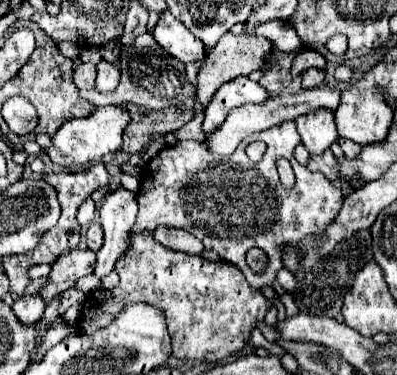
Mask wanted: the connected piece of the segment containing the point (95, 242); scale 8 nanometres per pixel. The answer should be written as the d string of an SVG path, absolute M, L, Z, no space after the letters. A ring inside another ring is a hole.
M93 221L93 223L89 225L85 237L87 237L87 247L89 247L91 251L99 251L101 245L103 245L103 227L101 227L97 221Z

